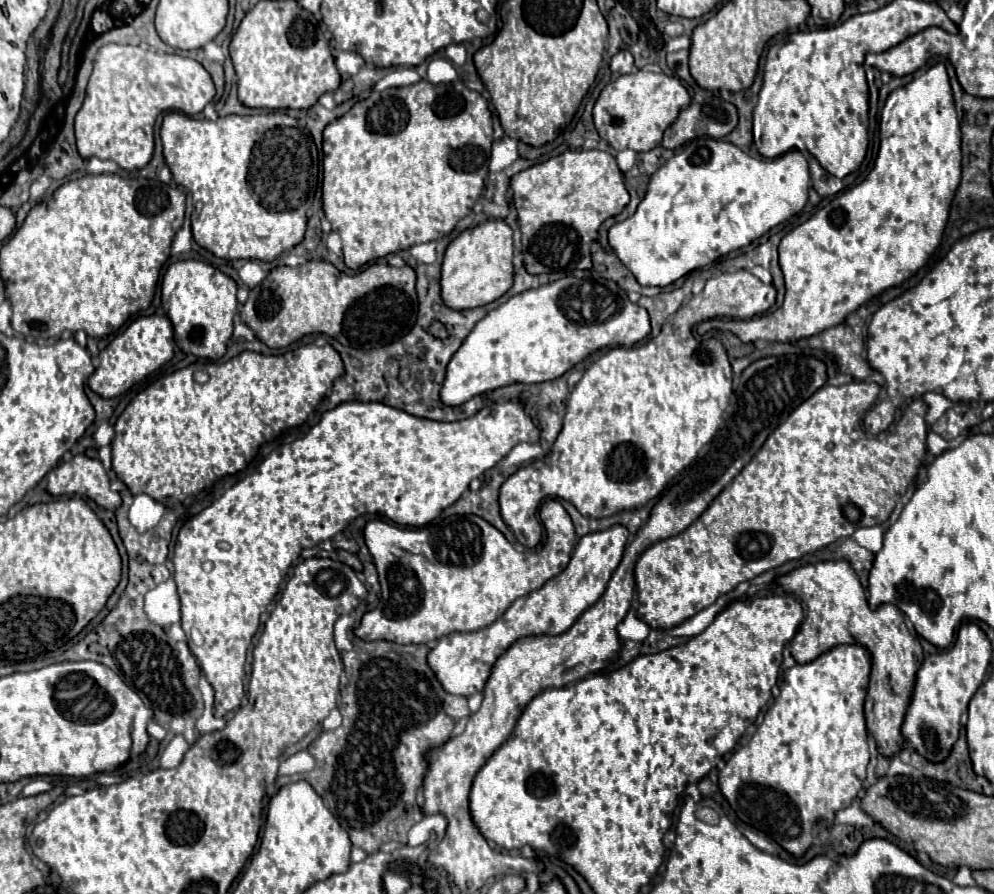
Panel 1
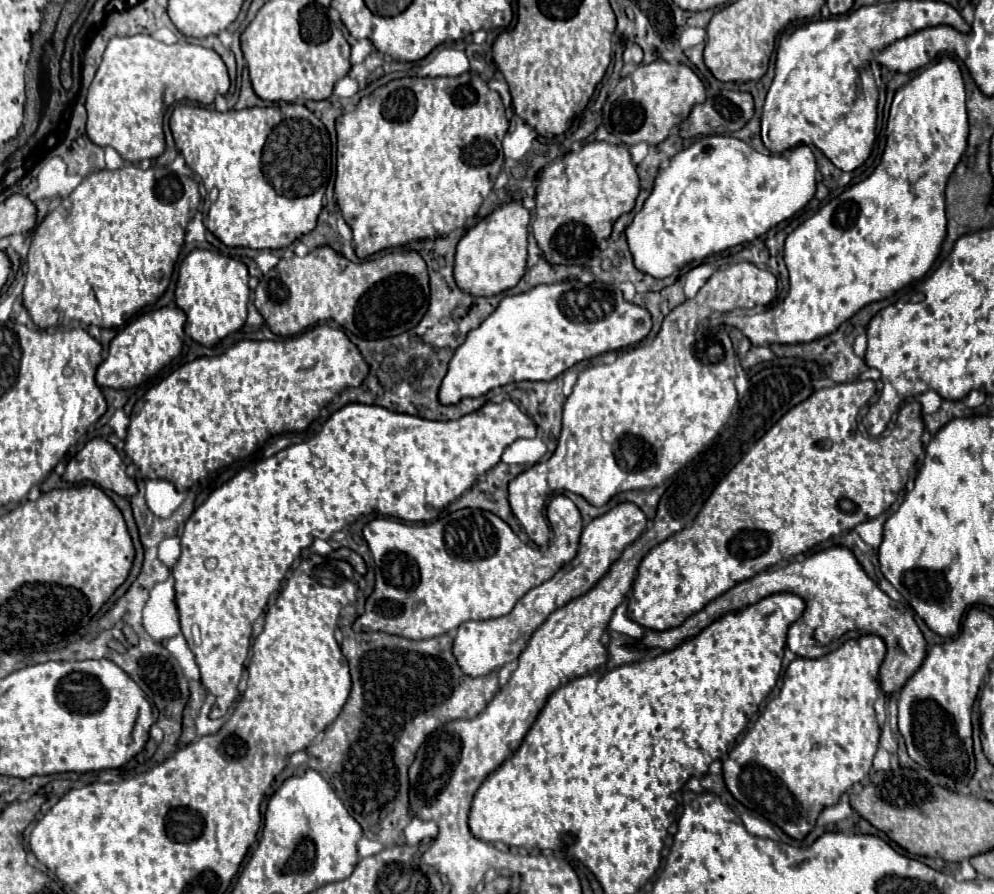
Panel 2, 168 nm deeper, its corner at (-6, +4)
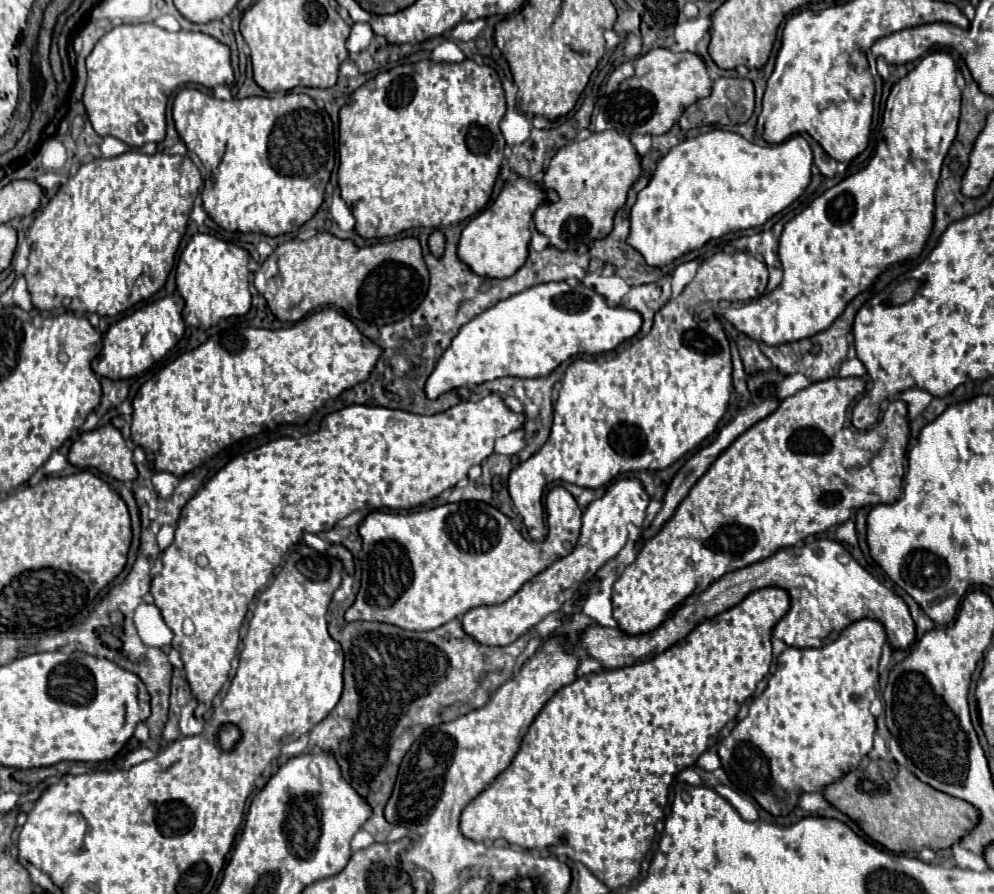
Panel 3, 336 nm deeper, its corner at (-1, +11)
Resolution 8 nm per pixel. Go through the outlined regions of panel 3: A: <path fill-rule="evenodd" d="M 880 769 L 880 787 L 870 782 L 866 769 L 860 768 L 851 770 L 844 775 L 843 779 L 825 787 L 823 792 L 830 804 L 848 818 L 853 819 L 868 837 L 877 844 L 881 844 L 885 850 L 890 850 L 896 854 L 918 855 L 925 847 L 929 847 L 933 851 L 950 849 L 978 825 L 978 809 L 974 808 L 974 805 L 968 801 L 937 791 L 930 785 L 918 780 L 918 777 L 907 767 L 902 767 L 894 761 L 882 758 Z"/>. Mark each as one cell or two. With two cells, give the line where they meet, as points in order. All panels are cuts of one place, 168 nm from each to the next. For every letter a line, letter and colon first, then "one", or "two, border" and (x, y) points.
A: one

